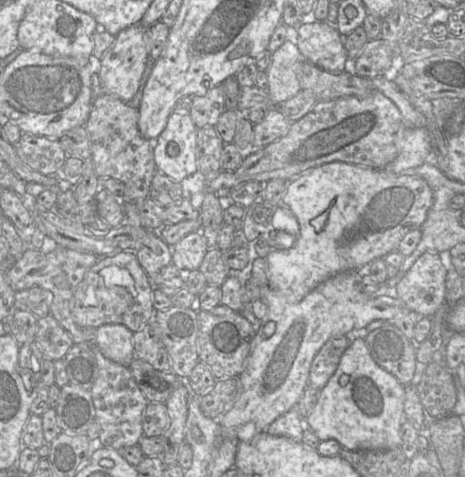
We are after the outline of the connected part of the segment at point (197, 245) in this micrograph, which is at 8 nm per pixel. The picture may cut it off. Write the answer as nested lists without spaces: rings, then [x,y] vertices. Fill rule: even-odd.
[[[192,232],[171,249],[171,264],[182,272],[198,270],[207,253],[206,239],[201,232]]]

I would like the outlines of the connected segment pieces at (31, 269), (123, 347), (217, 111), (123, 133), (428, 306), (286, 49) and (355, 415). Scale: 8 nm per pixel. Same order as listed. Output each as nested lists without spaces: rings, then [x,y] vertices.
[[[57,247],[49,253],[42,253],[39,249],[25,250],[17,262],[6,272],[7,282],[15,292],[22,292],[33,287],[40,287],[53,294],[50,315],[68,333],[74,344],[87,343],[72,318],[72,299],[75,290],[86,272],[98,261],[97,257],[89,253]]]
[[[105,324],[96,328],[95,346],[109,360],[128,366],[134,359],[133,335],[120,324]]]
[[[223,84],[217,85],[207,91],[204,95],[184,96],[192,97],[192,105],[189,110],[190,116],[197,128],[204,126],[215,127],[219,117],[226,110],[225,108],[225,91]]]
[[[101,94],[93,101],[85,124],[91,158],[98,177],[111,177],[125,185],[124,202],[143,201],[149,197],[152,179],[157,170],[154,142],[144,138],[138,128],[139,110],[111,94]]]
[[[423,253],[395,286],[397,298],[421,317],[432,317],[445,303],[447,271],[439,253]]]
[[[294,37],[288,38],[272,53],[271,63],[266,71],[269,82],[268,95],[277,107],[301,91],[299,68],[304,61],[306,60]]]
[[[357,338],[345,349],[336,371],[320,390],[317,404],[305,424],[320,441],[334,439],[351,451],[400,447],[404,388],[395,376],[373,360],[365,340]]]

